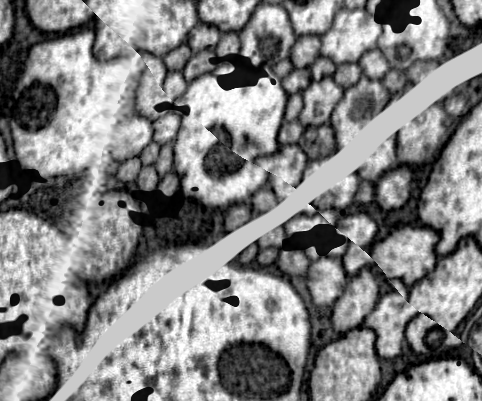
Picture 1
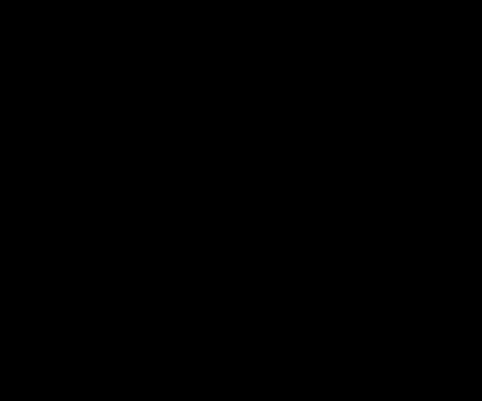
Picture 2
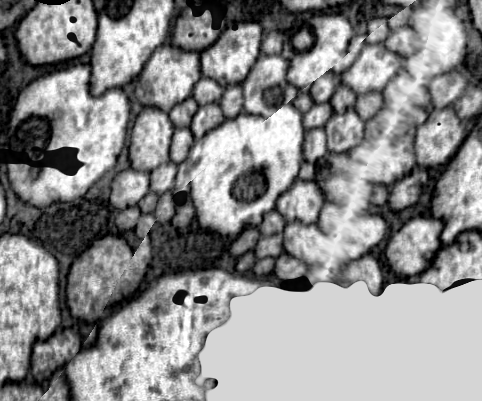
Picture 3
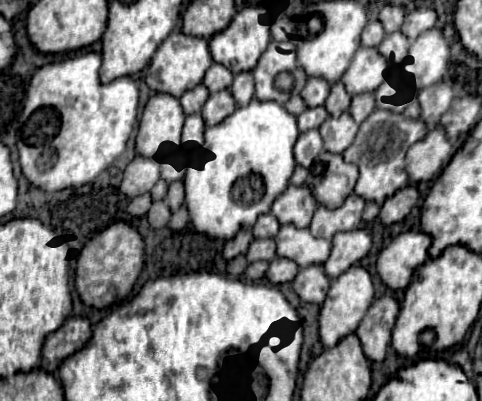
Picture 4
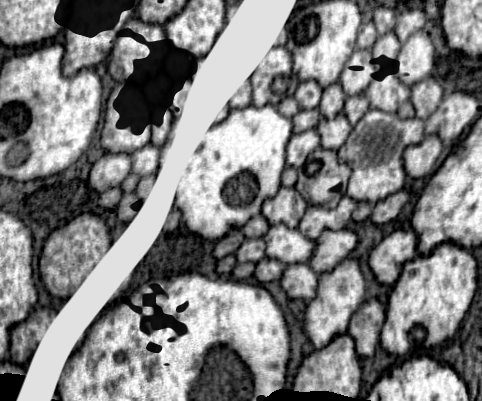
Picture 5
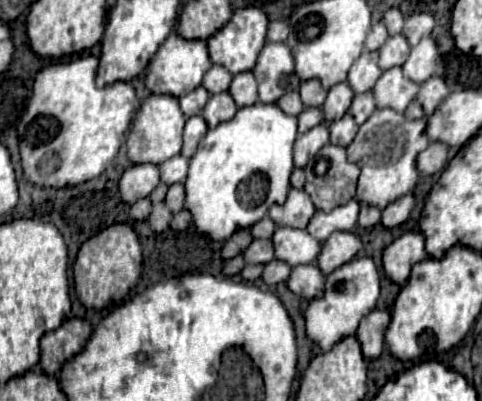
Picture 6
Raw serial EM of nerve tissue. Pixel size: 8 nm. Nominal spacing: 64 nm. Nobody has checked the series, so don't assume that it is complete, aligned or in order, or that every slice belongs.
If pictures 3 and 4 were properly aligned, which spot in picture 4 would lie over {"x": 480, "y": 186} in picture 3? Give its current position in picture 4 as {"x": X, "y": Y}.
{"x": 469, "y": 200}

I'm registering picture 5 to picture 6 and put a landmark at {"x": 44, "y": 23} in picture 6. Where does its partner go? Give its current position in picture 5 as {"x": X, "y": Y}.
{"x": 8, "y": 14}

